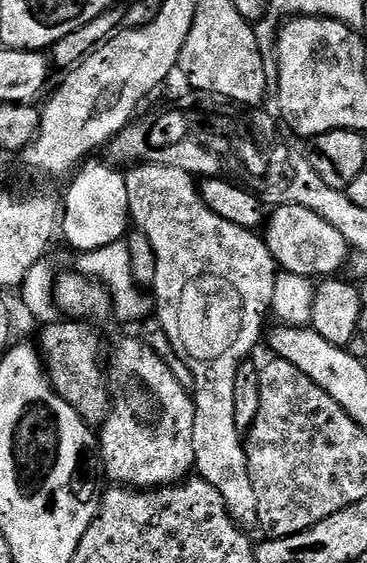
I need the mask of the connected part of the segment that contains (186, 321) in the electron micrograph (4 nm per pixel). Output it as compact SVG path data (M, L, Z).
M141 162L135 166L129 167L128 172L122 176L123 188L126 190L126 198L128 199L128 214L131 223L134 225L135 231L145 235L149 239L150 246L153 247L154 258L156 259L156 269L150 273L152 280L152 288L155 301L155 319L160 319L160 328L164 331L164 336L168 339L170 347L176 351L176 356L180 360L188 363L188 368L192 371L192 376L196 379L196 392L194 391L194 403L196 406L196 417L194 418L194 430L192 431L192 445L194 446L194 454L196 455L195 471L199 473L203 479L210 482L210 486L214 486L222 494L222 498L228 507L228 513L232 515L233 520L245 530L252 530L257 527L256 523L256 503L254 502L254 488L250 482L250 474L248 473L248 454L245 445L242 443L242 431L234 422L234 394L235 384L238 378L238 370L241 363L249 359L248 356L256 348L256 343L261 343L262 337L265 335L264 319L267 318L268 312L272 308L272 300L276 297L276 285L278 283L278 265L275 258L272 257L271 250L268 249L267 243L263 239L256 237L257 233L251 228L243 228L242 226L234 226L234 222L226 222L226 218L218 218L218 214L214 214L214 210L210 210L206 206L206 202L200 197L200 189L197 181L190 173L185 170L175 169L174 166L162 165L155 162Z

